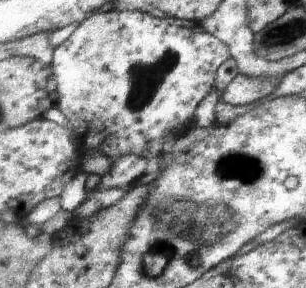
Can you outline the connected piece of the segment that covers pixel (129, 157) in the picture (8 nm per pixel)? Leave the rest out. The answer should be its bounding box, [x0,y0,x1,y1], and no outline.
[100,154,149,189]

